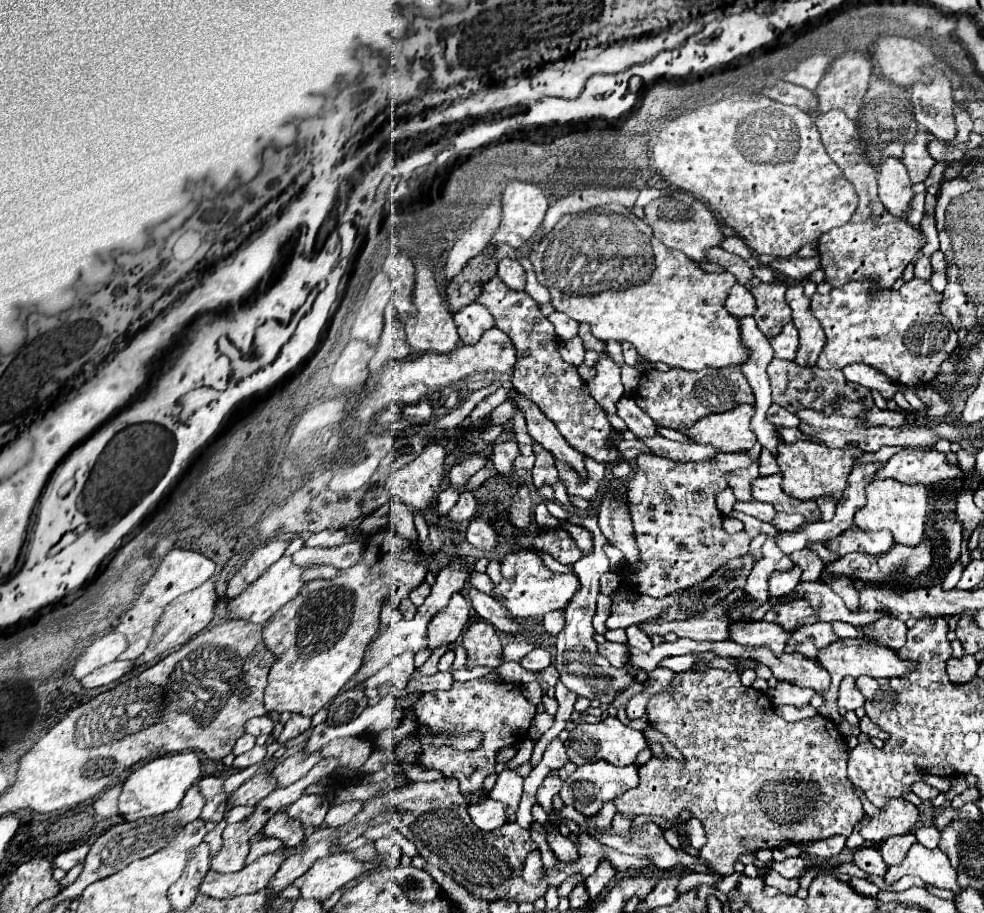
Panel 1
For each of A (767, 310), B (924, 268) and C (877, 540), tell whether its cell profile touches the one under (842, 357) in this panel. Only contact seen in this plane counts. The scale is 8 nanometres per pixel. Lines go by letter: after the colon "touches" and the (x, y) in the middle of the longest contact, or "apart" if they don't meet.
A: apart
B: touches (921, 278)
C: apart

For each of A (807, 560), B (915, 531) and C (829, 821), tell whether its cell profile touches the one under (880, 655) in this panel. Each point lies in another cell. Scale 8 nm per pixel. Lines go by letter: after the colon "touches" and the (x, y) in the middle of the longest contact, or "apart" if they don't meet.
A: apart
B: apart
C: touches (827, 717)

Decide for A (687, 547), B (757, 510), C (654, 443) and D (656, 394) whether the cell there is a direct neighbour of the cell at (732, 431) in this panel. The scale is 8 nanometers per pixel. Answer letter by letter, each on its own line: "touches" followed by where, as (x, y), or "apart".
A: touches (737, 451)
B: apart
C: touches (707, 444)
D: touches (713, 413)

